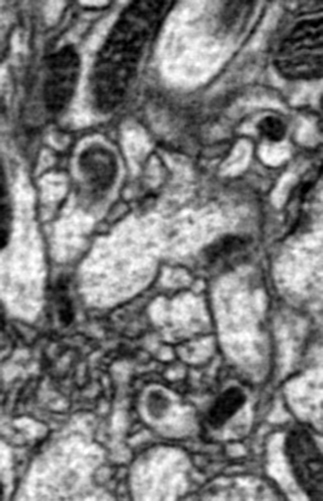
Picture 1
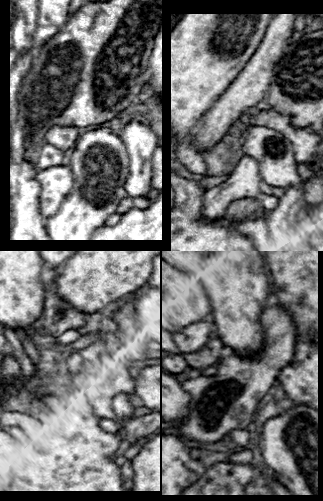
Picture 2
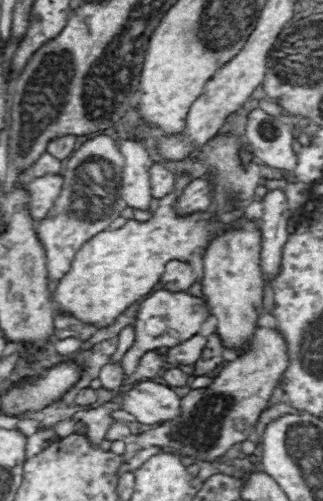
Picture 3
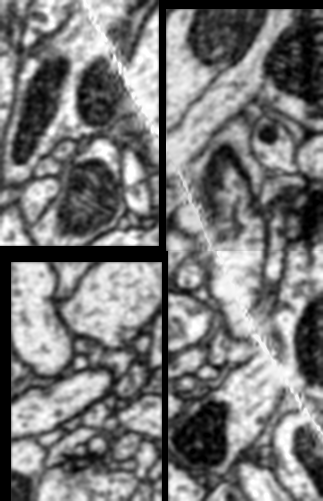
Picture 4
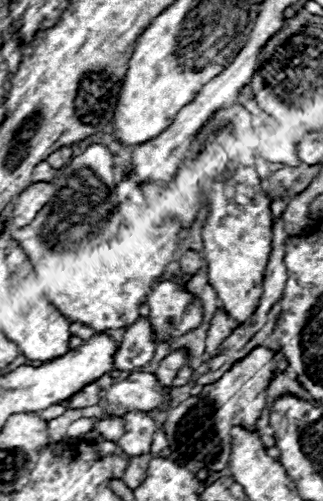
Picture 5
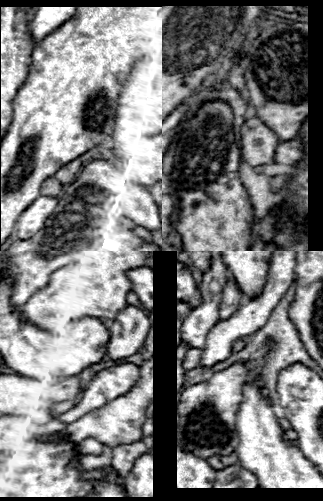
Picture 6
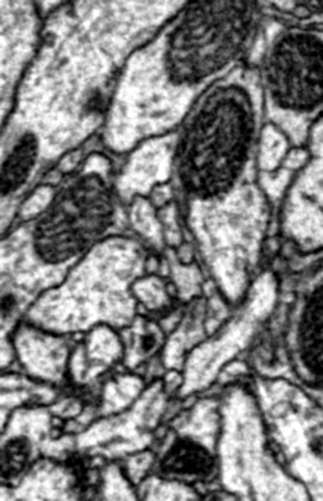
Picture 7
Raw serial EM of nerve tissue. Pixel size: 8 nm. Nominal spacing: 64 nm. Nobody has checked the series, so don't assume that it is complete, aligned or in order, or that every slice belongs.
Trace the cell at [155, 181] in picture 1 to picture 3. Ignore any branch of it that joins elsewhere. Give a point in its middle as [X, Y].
[162, 182]

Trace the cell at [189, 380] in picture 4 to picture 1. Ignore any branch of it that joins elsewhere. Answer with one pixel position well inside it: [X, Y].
[177, 371]

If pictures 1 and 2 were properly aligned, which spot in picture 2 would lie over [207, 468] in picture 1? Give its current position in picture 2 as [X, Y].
[206, 457]

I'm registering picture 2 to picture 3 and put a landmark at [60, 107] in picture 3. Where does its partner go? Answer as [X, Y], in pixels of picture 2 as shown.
[64, 101]

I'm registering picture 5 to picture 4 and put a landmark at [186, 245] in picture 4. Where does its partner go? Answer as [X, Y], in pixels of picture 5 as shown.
[184, 227]

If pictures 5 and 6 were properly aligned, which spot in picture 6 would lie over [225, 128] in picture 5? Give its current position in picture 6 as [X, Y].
[216, 119]

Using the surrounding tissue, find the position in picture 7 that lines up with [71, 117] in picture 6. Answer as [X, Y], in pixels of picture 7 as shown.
[72, 102]

